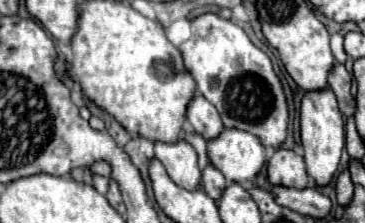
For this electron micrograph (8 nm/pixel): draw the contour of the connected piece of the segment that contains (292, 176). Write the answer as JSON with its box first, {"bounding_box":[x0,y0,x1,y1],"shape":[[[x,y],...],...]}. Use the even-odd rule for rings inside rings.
{"bounding_box":[267,149,309,189],"shape":[[[277,149],[269,159],[267,171],[271,185],[293,187],[293,189],[309,187],[309,175],[305,171],[303,157],[295,155],[289,149]]]}

